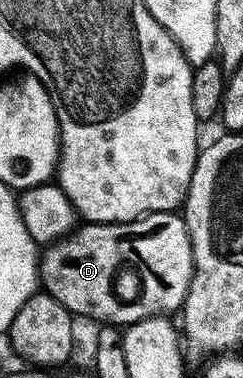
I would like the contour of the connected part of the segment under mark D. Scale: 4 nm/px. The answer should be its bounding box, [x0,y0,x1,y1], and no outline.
[41,211,195,326]

